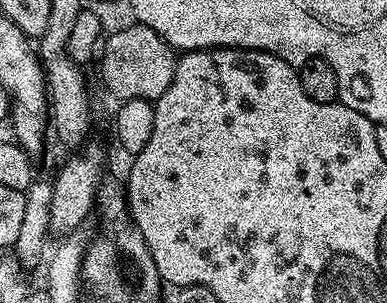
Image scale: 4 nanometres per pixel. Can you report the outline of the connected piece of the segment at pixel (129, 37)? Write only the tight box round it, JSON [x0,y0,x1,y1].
[99,24,178,102]

